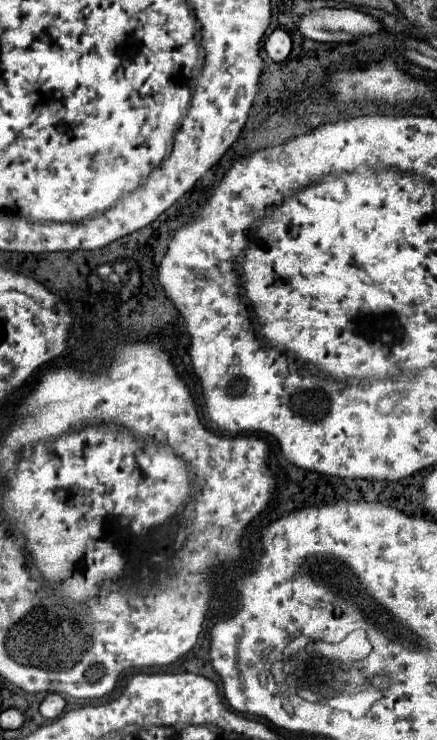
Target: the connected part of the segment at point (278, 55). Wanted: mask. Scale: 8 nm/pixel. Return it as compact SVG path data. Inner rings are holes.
M280 28L274 30L274 32L266 38L266 42L264 42L264 50L266 50L266 54L268 54L274 62L286 60L288 54L290 54L290 50L292 50L292 42L290 42L288 32L284 32L284 30L280 30Z

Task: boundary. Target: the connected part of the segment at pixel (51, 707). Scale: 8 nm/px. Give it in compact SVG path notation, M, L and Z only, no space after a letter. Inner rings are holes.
M48 694L40 704L40 714L44 718L48 718L48 720L54 720L54 718L58 718L62 714L64 706L66 706L66 702L64 702L64 698L60 694Z

